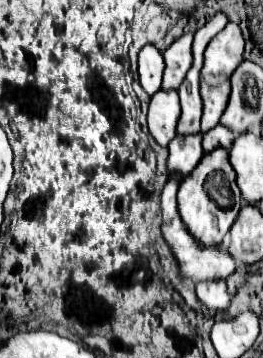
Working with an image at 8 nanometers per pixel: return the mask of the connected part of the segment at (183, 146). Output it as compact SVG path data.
M190 134L190 136L176 136L168 144L170 156L168 156L168 172L178 172L182 178L188 176L194 166L200 162L204 150L202 150L202 134Z

